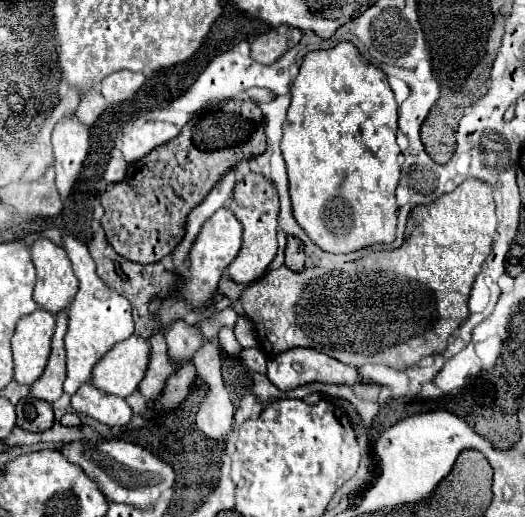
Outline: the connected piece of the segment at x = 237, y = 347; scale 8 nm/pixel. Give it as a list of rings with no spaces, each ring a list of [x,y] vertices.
[[[223,328],[223,330],[219,332],[219,340],[221,340],[221,348],[223,348],[229,356],[239,356],[239,352],[243,350],[241,344],[237,342],[237,338],[235,338],[235,334],[233,334],[231,328]]]

